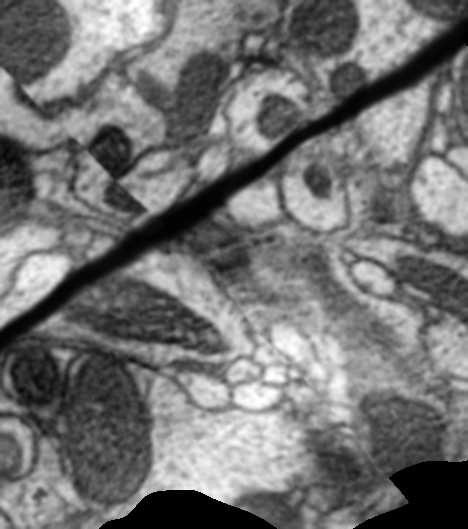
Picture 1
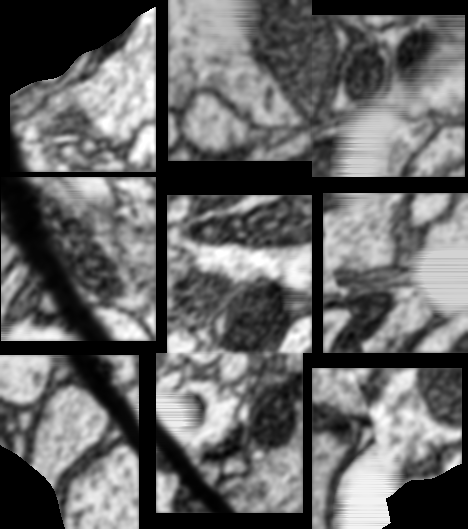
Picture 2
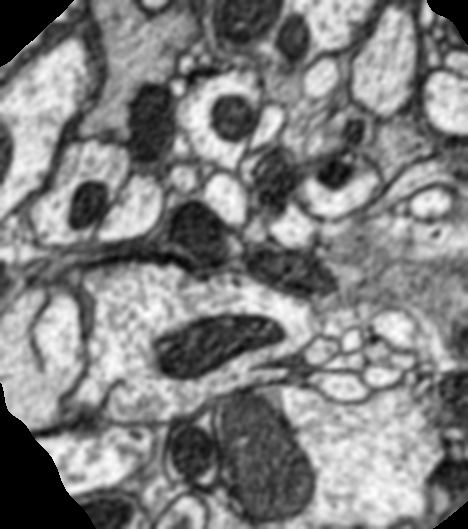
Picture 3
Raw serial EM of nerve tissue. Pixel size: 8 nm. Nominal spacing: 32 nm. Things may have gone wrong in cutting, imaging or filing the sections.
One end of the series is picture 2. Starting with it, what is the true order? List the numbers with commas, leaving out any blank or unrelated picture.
2, 1, 3

